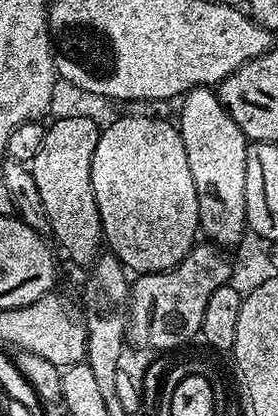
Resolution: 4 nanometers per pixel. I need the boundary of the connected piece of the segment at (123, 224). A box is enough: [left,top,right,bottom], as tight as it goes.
[91,116,200,274]

